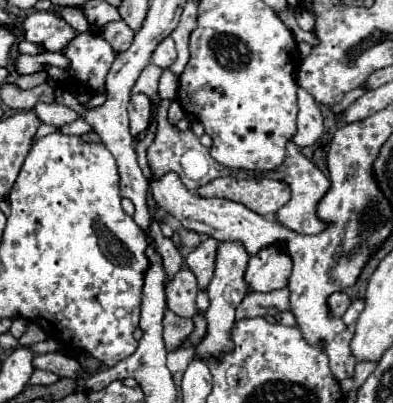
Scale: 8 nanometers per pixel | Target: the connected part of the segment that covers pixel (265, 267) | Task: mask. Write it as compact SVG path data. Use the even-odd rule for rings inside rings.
M281 243L263 247L257 255L251 257L245 279L253 291L275 291L287 287L293 261L285 253Z

